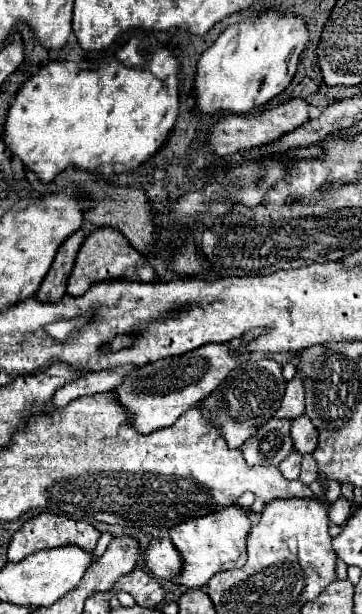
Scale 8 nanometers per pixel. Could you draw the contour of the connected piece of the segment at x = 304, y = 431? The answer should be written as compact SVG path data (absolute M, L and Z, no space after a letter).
M301 415L299 419L293 419L291 423L291 439L293 439L293 449L301 455L313 453L317 447L317 435L313 423Z

